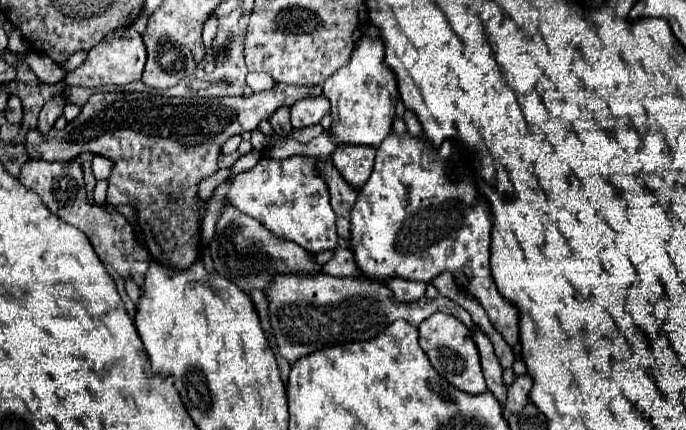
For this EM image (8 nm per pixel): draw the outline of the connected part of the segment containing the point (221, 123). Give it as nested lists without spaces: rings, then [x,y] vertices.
[[[276,84],[272,90],[252,94],[252,96],[224,96],[224,98],[166,98],[146,92],[96,92],[82,106],[76,120],[68,122],[64,130],[50,130],[38,134],[32,130],[26,136],[26,148],[32,158],[42,158],[48,162],[66,162],[82,152],[92,152],[114,160],[114,170],[108,178],[108,202],[116,206],[132,206],[138,224],[144,232],[146,248],[154,262],[186,270],[200,260],[200,196],[198,184],[218,172],[218,156],[222,144],[246,130],[256,130],[260,120],[270,118],[278,106],[292,106],[300,98],[322,94],[320,86],[288,86]]]

